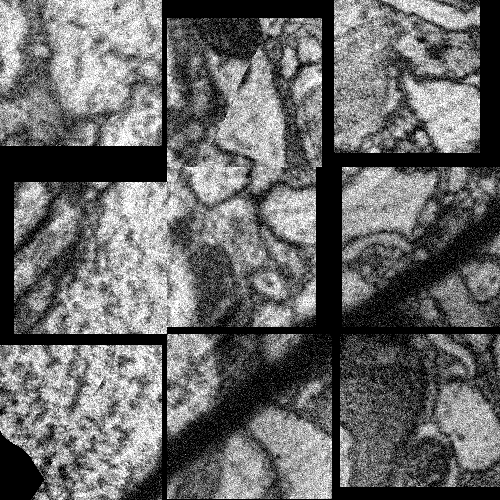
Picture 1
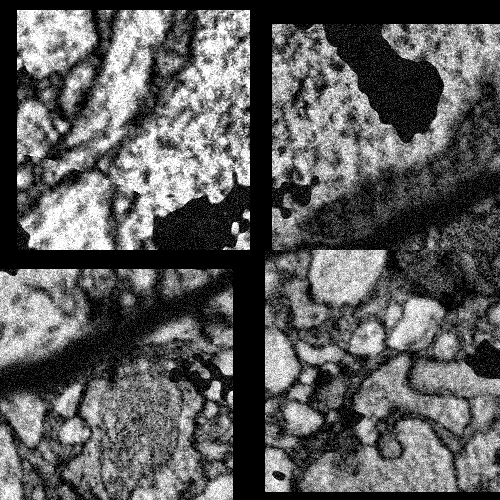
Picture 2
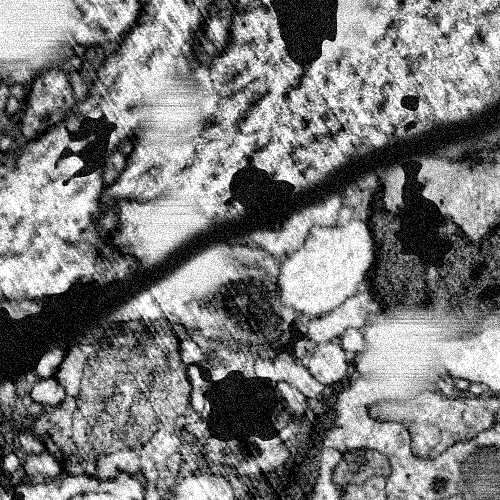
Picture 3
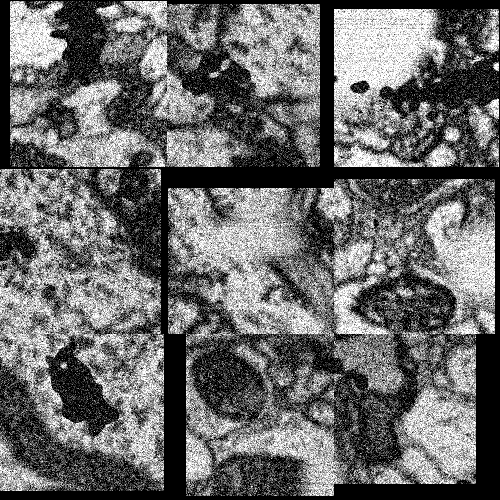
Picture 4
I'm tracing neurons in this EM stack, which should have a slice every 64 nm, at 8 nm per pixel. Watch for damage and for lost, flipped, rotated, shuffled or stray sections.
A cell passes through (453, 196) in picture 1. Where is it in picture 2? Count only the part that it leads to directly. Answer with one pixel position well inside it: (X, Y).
(300, 419)

